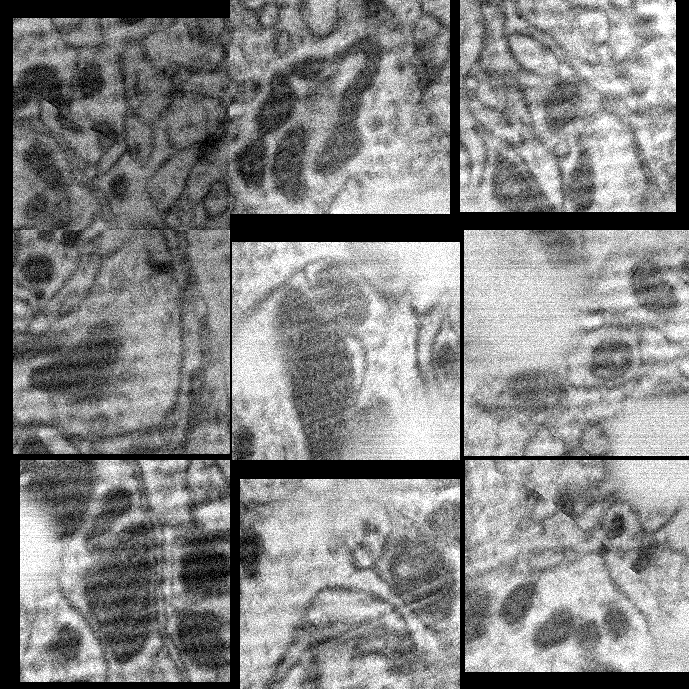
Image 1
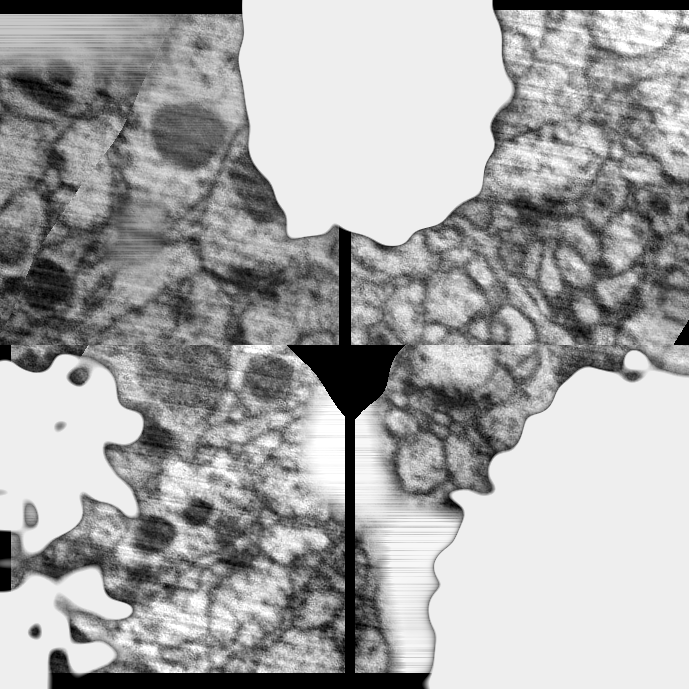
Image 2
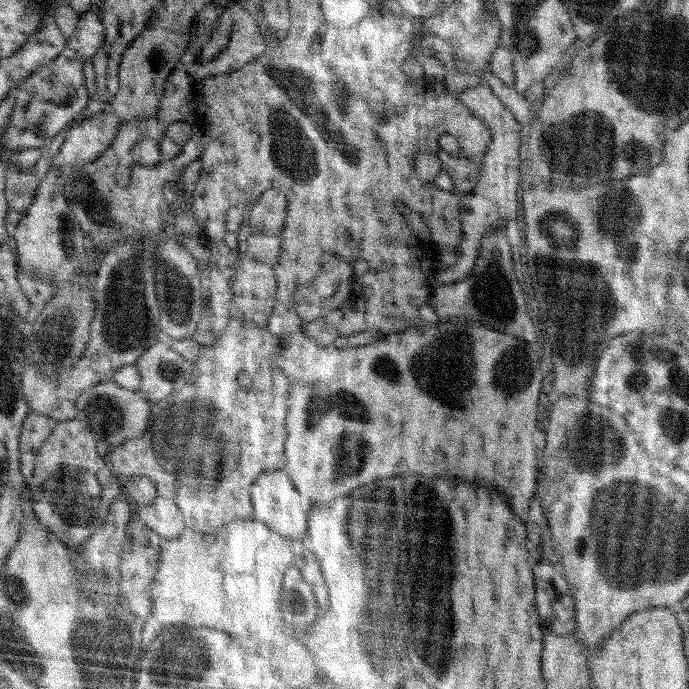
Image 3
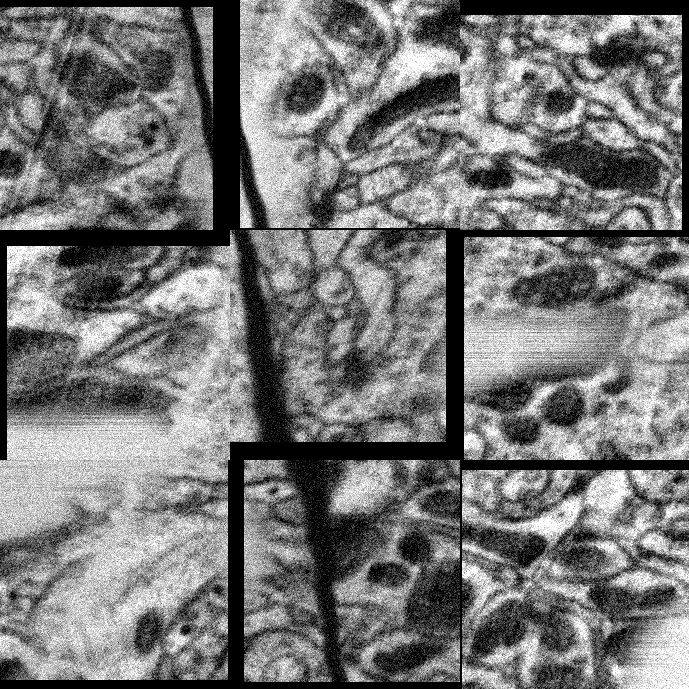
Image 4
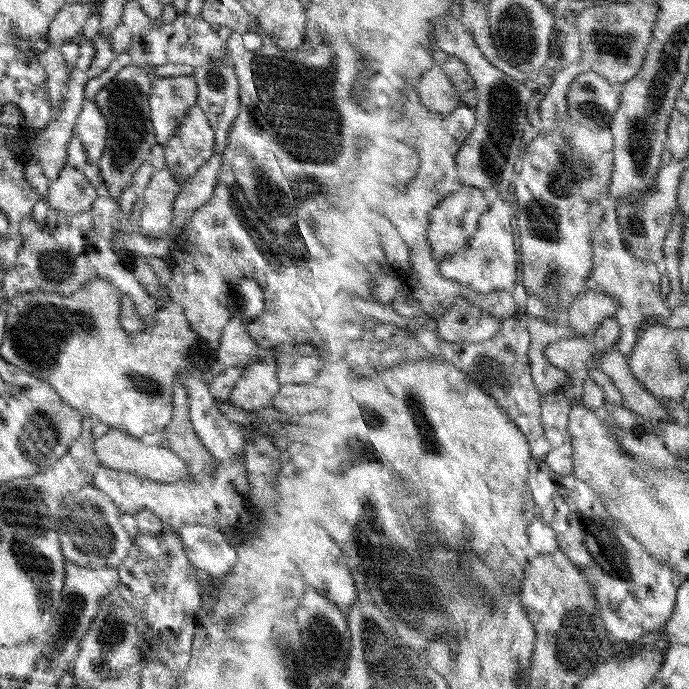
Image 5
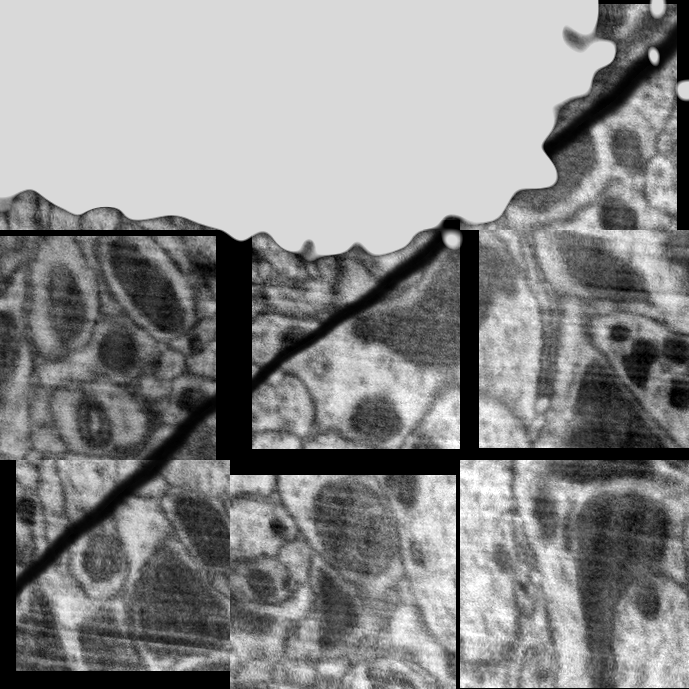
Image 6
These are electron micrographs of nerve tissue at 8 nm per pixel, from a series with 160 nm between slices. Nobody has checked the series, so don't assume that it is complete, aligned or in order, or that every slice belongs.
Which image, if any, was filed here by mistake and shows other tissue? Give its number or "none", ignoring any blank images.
2

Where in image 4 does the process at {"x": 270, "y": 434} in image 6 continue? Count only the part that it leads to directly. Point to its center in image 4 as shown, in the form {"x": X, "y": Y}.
{"x": 198, "y": 286}

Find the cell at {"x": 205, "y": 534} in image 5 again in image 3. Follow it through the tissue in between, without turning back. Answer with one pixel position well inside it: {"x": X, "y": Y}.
{"x": 163, "y": 515}

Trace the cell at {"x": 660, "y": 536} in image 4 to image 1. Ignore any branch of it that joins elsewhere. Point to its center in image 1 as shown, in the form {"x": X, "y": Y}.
{"x": 180, "y": 43}

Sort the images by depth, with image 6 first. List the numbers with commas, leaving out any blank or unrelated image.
6, 3, 1, 4, 5

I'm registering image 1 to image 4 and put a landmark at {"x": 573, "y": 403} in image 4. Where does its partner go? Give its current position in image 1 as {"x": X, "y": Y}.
{"x": 264, "y": 112}

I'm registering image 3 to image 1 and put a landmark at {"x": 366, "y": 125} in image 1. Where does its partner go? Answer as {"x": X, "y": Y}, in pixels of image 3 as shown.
{"x": 269, "y": 144}

